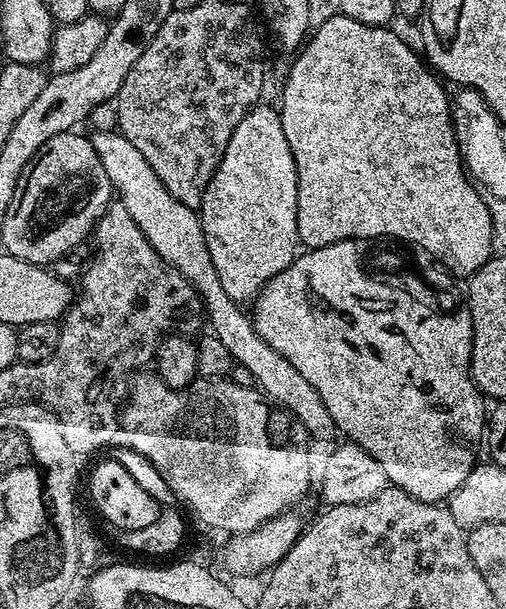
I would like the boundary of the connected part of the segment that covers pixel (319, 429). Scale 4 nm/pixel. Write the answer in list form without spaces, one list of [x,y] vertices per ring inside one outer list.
[[[97,132],[92,135],[91,141],[100,163],[106,169],[108,179],[113,184],[118,201],[127,208],[127,212],[140,231],[147,236],[148,242],[159,253],[160,258],[176,268],[201,295],[208,325],[209,322],[211,324],[210,331],[225,345],[232,359],[255,378],[254,383],[270,401],[289,410],[311,437],[319,442],[327,442],[337,436],[334,420],[327,412],[323,400],[320,400],[319,392],[292,367],[289,360],[275,352],[257,334],[248,313],[243,313],[240,303],[227,296],[211,261],[211,254],[207,252],[200,215],[167,192],[154,169],[143,159],[142,153],[119,132]]]

